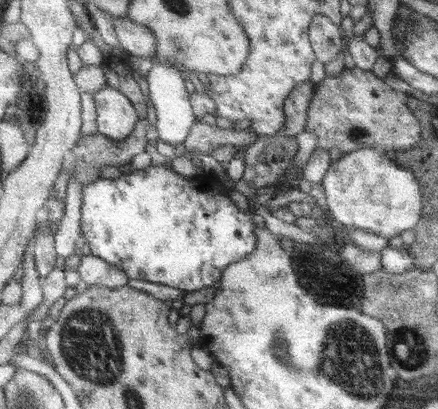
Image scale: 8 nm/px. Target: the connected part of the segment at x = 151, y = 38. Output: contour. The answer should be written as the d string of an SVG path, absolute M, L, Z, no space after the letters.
M117 17L115 31L117 31L124 49L131 55L155 59L159 40L157 40L155 32L147 25L132 21L130 18Z

